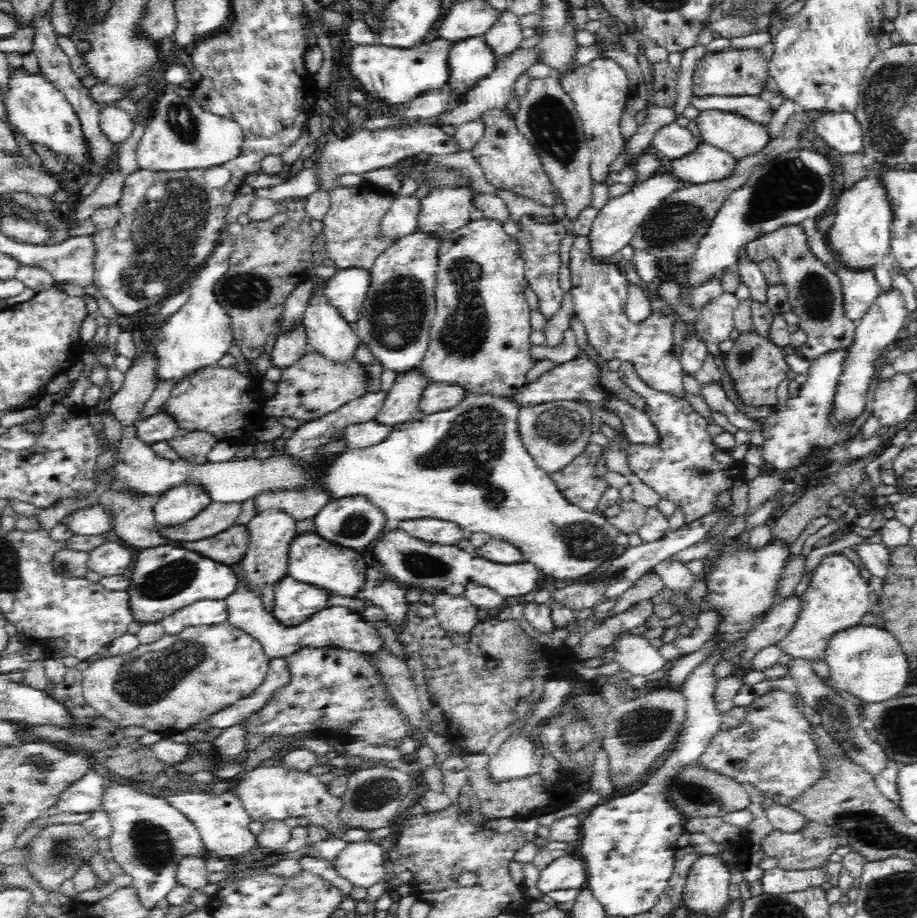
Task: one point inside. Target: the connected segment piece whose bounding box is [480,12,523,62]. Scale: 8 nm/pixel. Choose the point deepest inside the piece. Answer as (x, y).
(504, 38)

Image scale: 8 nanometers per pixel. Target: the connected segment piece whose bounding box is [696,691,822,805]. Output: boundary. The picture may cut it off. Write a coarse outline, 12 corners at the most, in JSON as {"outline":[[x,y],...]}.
{"outline":[[792,694],[757,697],[696,766],[776,805],[822,774]]}

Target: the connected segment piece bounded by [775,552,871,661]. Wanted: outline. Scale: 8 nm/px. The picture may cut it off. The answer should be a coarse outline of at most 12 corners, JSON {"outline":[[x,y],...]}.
{"outline":[[841,552],[812,570],[786,638],[794,660],[824,659],[833,634],[871,612],[869,583]]}

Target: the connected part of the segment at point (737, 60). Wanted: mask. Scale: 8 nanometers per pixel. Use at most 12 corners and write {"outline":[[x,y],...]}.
{"outline":[[756,49],[708,52],[696,96],[756,96],[770,75]]}

